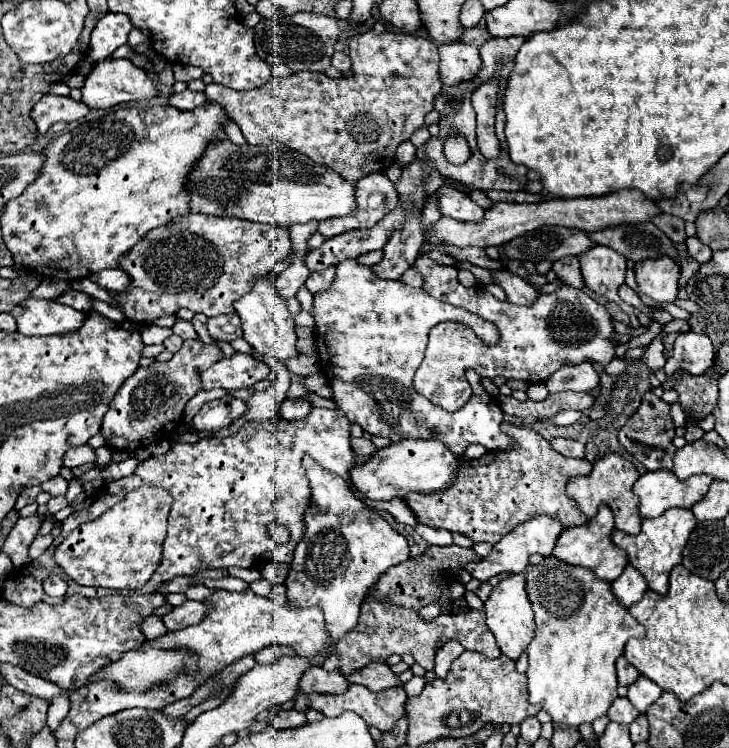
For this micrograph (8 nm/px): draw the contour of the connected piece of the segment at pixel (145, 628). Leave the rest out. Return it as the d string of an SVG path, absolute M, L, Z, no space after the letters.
M156 615L146 617L146 619L142 621L142 625L140 625L140 631L142 631L142 635L144 635L148 641L152 641L152 639L156 639L156 637L162 637L162 635L166 633L162 619L156 617Z

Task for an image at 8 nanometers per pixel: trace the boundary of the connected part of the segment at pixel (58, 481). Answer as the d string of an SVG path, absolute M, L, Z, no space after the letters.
M52 477L52 481L42 483L42 489L44 489L46 493L50 493L52 497L56 497L56 495L66 495L68 481L66 481L64 477Z

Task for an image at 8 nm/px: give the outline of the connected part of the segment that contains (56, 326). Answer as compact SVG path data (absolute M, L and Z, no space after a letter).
M34 299L22 301L18 307L10 311L10 315L18 323L18 333L28 337L50 337L50 335L66 335L74 333L84 323L84 313L60 305L52 299Z

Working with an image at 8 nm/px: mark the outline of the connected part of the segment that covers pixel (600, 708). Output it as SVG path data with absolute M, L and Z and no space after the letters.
M548 555L540 565L526 571L524 579L536 621L536 637L528 645L526 671L530 703L542 703L542 709L546 709L554 721L562 721L572 727L592 723L594 719L606 715L608 707L618 697L614 661L622 655L626 641L630 637L644 637L646 629L628 613L624 605L620 605L610 589L610 581L600 581L590 573L590 569L580 569Z

